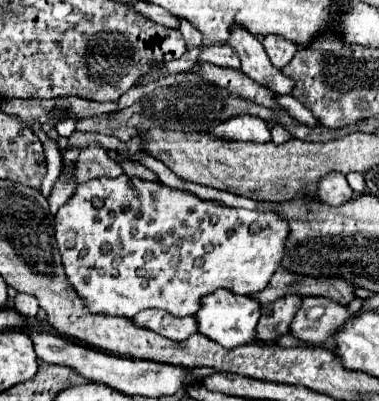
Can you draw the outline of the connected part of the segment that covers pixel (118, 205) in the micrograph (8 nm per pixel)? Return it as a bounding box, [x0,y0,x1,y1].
[54,175,290,317]

